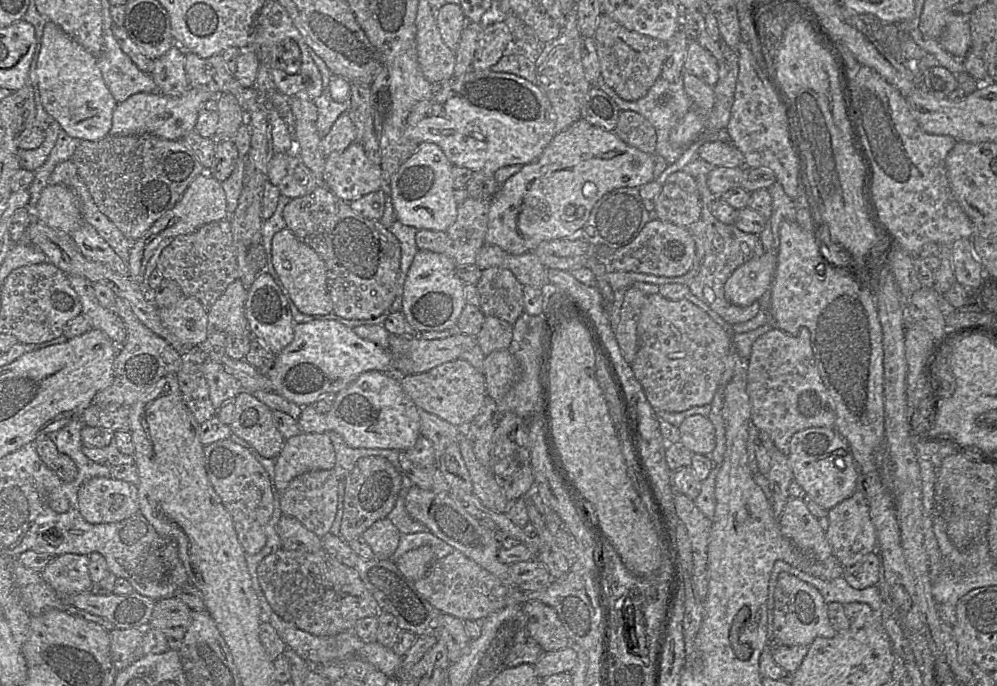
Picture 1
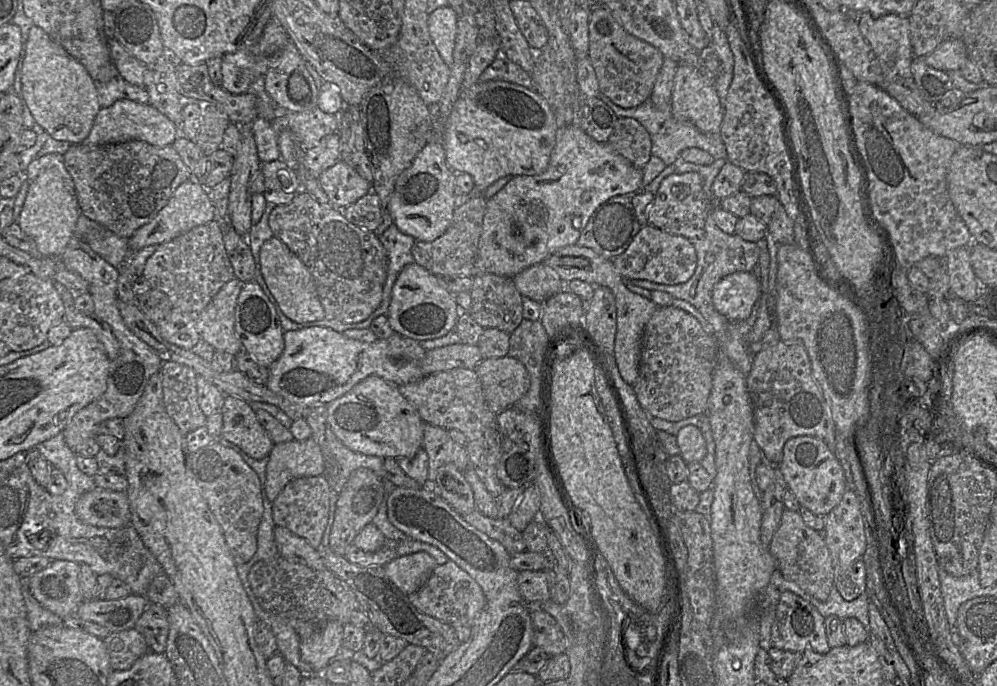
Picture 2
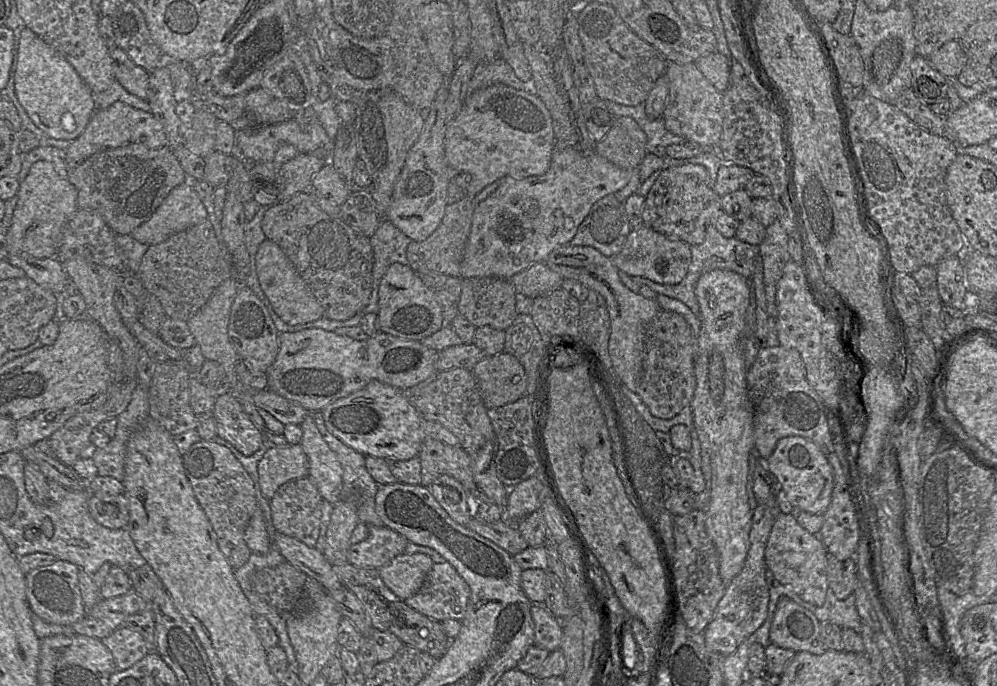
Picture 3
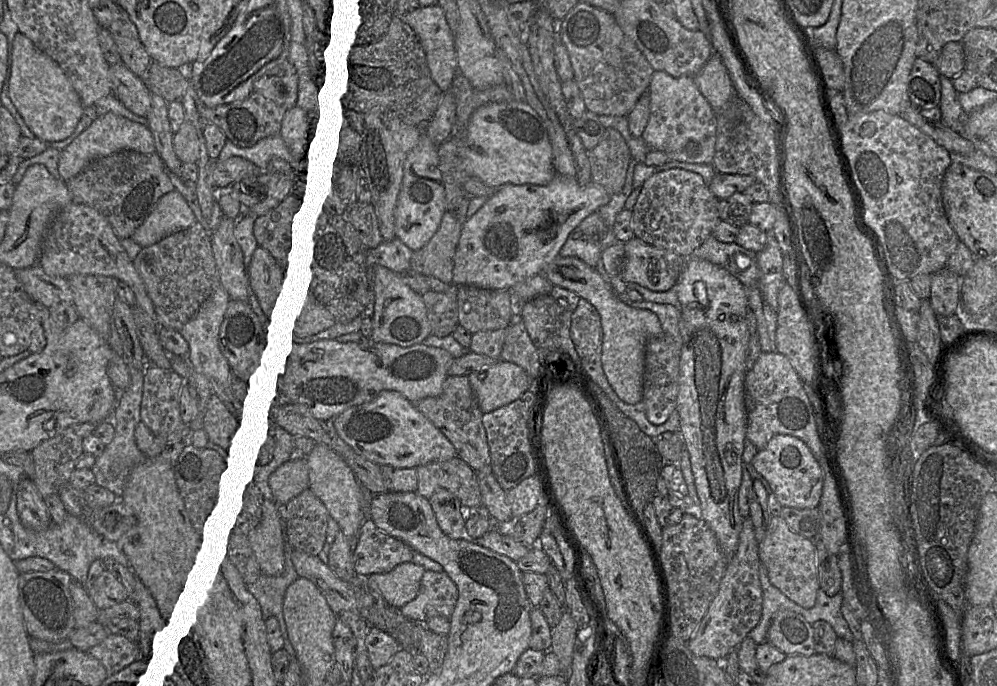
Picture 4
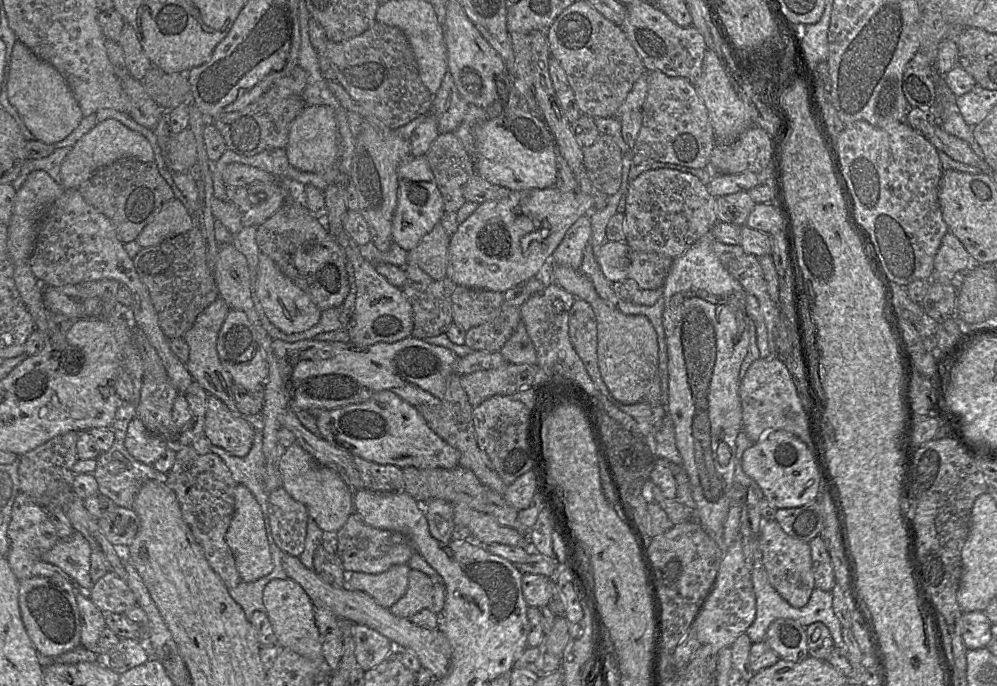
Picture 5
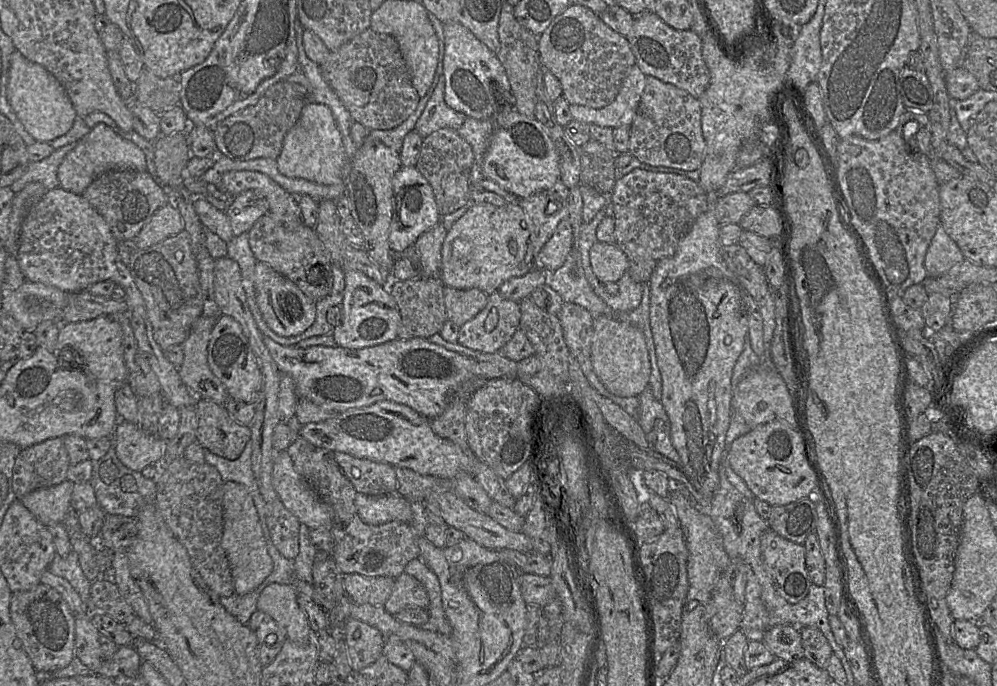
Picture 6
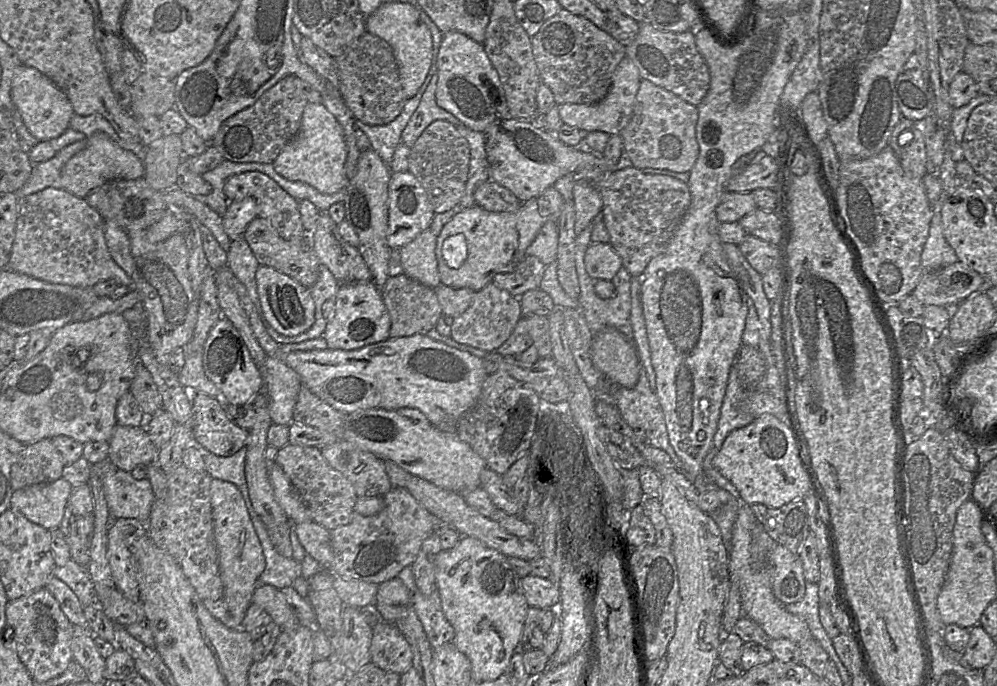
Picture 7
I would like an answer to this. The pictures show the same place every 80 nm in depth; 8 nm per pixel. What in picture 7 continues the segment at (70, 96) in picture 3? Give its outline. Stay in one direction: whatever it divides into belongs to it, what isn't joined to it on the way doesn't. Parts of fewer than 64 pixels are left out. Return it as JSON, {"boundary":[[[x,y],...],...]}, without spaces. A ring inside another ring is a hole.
{"boundary":[[[19,64],[11,78],[11,100],[15,110],[32,136],[39,141],[49,141],[60,136],[68,127],[74,114],[66,95],[48,77],[33,67]]]}

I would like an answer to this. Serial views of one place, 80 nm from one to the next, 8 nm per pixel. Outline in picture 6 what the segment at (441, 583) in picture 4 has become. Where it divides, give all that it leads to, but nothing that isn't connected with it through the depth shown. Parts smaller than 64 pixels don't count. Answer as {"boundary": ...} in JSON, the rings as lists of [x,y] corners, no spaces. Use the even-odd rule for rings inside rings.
{"boundary":[[[403,572],[395,578],[392,593],[384,609],[395,615],[406,608],[427,609],[428,605],[429,596],[423,584]]]}

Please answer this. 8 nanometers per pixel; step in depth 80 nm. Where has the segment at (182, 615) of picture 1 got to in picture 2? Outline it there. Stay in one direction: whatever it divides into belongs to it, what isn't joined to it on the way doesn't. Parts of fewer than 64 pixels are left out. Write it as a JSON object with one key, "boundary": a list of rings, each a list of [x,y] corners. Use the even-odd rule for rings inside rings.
{"boundary":[[[149,604],[134,629],[145,638],[150,651],[164,653],[169,633],[168,608]]]}

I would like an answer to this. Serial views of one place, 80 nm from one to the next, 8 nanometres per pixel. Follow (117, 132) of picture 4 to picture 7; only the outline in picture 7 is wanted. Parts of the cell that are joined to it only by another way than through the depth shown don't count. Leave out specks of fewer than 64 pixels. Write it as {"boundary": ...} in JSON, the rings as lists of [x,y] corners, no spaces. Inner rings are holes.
{"boundary":[[[95,132],[86,138],[86,142],[85,148],[73,155],[61,168],[60,181],[64,190],[79,198],[86,198],[93,189],[106,181],[143,177],[143,161],[132,151],[118,146],[104,132]]]}

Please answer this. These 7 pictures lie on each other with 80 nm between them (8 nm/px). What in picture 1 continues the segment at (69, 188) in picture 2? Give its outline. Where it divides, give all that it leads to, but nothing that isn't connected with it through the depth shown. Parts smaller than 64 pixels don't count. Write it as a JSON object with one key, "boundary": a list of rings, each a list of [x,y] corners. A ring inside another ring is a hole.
{"boundary":[[[48,184],[40,193],[30,223],[37,221],[69,235],[83,220],[75,194],[62,184]]]}

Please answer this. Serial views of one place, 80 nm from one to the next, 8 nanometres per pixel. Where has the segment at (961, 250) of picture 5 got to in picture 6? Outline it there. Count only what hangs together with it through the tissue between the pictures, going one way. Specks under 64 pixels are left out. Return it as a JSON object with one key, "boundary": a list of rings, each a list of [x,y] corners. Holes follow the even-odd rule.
{"boundary":[[[940,223],[925,256],[928,277],[940,277],[964,259],[961,249]]]}

